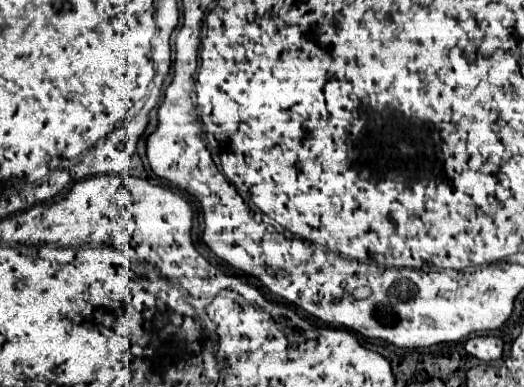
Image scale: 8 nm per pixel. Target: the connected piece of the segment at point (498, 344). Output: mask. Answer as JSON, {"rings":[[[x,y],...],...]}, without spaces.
{"rings":[[[474,336],[470,340],[466,340],[464,350],[472,356],[476,356],[478,360],[484,362],[494,362],[502,358],[502,340],[496,336]]]}

